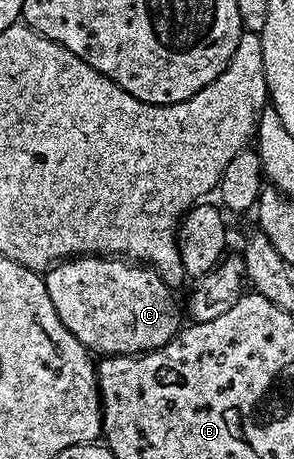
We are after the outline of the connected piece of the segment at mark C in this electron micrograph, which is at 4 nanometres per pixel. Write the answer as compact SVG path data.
M118 256L66 258L48 267L43 277L59 320L94 355L143 354L169 343L182 327L174 291L156 271L136 261Z

